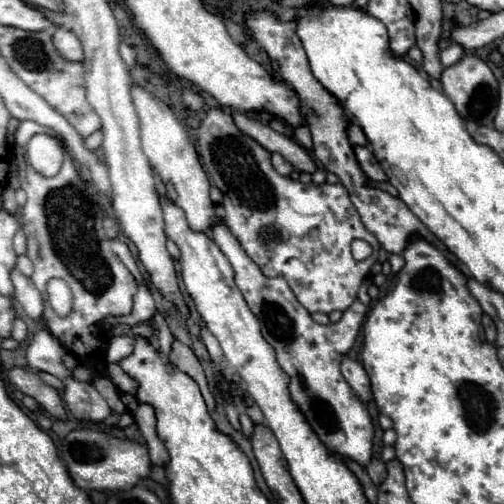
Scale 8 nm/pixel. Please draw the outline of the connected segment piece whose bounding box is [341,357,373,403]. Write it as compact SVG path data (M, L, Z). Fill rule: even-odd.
M345 357L343 363L341 363L341 373L343 373L345 381L351 385L351 389L355 391L355 395L357 395L363 403L367 403L367 401L373 399L373 395L371 395L371 383L369 383L367 373L363 371L361 363Z

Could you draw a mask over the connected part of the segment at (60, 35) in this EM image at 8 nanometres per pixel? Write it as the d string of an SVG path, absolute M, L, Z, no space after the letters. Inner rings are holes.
M57 27L53 33L53 43L57 47L57 51L71 61L83 61L83 47L79 43L79 37L63 27Z

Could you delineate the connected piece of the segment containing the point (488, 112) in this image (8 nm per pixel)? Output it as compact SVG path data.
M473 55L461 57L457 65L447 67L441 73L441 87L443 87L443 93L455 103L455 109L463 119L475 121L479 125L489 125L489 127L493 125L493 117L497 111L497 103L499 103L497 77L493 75L493 71L483 59L473 57Z

